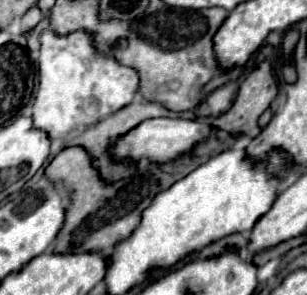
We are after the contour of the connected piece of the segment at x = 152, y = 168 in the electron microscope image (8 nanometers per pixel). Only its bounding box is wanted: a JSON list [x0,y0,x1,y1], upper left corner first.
[45,133,239,255]

